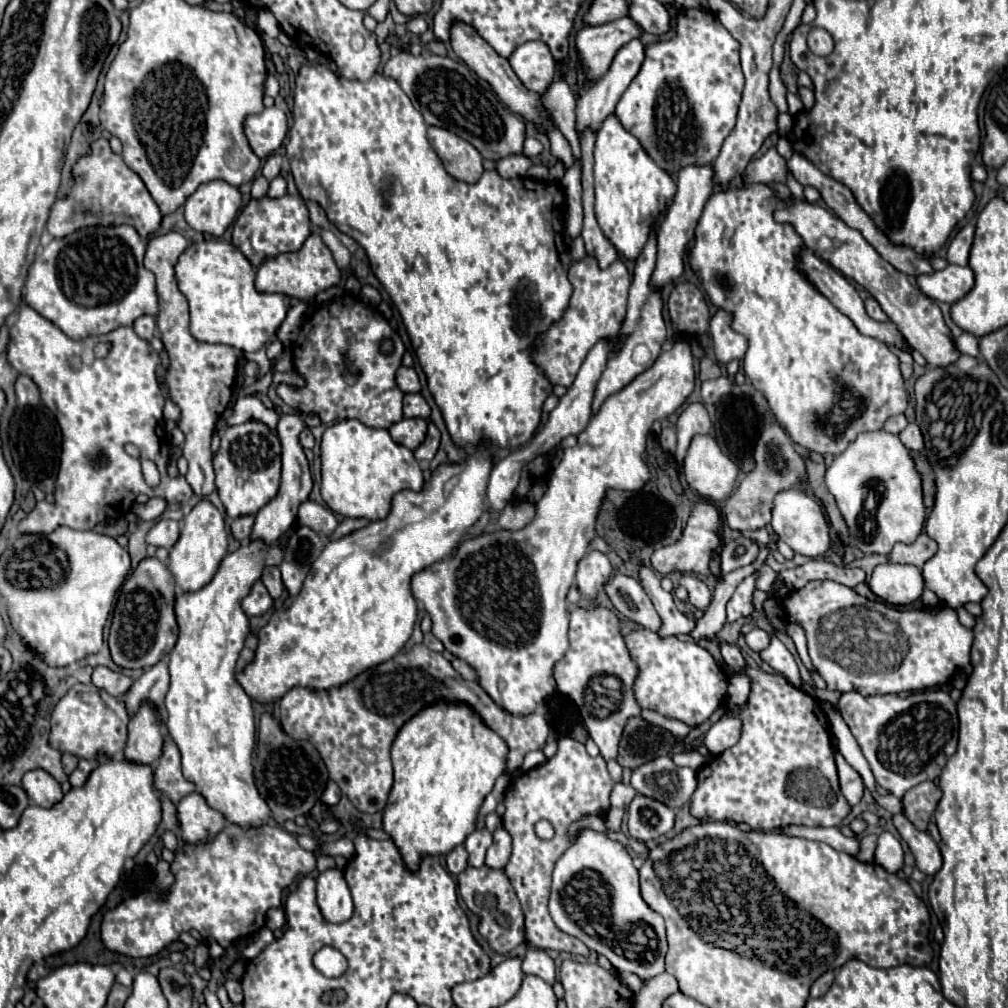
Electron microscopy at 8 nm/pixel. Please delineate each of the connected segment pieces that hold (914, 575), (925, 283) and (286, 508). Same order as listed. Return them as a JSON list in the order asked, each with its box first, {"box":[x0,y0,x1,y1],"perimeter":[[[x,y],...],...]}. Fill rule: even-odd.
[{"box":[868,563,924,605],"perimeter":[[[884,563],[874,569],[868,585],[886,603],[906,605],[922,595],[924,579],[920,569],[914,565]]]},{"box":[916,265,974,305],"perimeter":[[[946,265],[942,271],[934,271],[930,275],[918,275],[916,283],[922,289],[922,293],[928,295],[930,299],[952,305],[972,289],[974,273],[970,267]]]},{"box":[250,415,312,545],"perimeter":[[[296,415],[280,417],[278,435],[282,441],[282,483],[280,483],[280,491],[274,497],[274,501],[264,505],[256,513],[256,523],[254,523],[254,529],[250,533],[250,541],[264,541],[266,545],[276,541],[296,521],[298,505],[302,501],[306,501],[310,491],[312,491],[312,477],[310,477],[310,469],[308,469],[308,461],[306,461],[306,455],[298,443],[298,435],[302,429],[304,429],[304,421],[300,417],[296,417]]]}]

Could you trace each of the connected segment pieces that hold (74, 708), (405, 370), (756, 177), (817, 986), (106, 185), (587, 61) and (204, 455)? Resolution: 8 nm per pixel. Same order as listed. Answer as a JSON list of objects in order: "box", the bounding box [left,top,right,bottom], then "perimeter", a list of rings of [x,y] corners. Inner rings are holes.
[{"box":[48,685,130,761],"perimeter":[[[74,685],[56,703],[56,707],[52,711],[52,727],[50,727],[48,743],[50,743],[50,747],[54,747],[62,753],[76,755],[78,759],[94,761],[100,755],[98,751],[104,751],[104,755],[108,755],[108,757],[116,757],[118,753],[122,753],[122,749],[126,745],[128,721],[130,721],[130,715],[122,701],[118,701],[114,697],[104,701],[100,697],[100,691],[94,685]]]},{"box":[396,367,420,393],"perimeter":[[[400,367],[396,373],[396,383],[402,393],[418,393],[420,391],[420,381],[414,369],[410,367]]]},{"box":[742,147,788,185],"perimeter":[[[772,147],[760,159],[750,161],[742,177],[746,183],[770,183],[770,181],[774,181],[774,183],[786,185],[786,175],[788,175],[786,161],[778,155],[776,147]]]},{"box":[810,971,834,997],"perimeter":[[[826,971],[826,975],[818,977],[818,979],[814,981],[814,985],[810,987],[810,997],[822,997],[822,995],[830,989],[832,981],[834,981],[834,973],[832,973],[832,971]]]},{"box":[48,139,162,237],"perimeter":[[[106,139],[94,143],[90,155],[78,159],[74,167],[74,185],[64,199],[58,199],[48,219],[48,233],[52,237],[66,237],[78,227],[88,225],[132,225],[142,237],[150,237],[162,221],[162,213],[148,193],[144,181],[124,163],[122,155],[114,155]]]},{"box":[574,17,640,89],"perimeter":[[[630,17],[578,31],[574,43],[580,67],[584,71],[584,89],[608,71],[618,49],[634,37],[640,37],[640,27]]]},{"box":[144,233,238,497],"perimeter":[[[166,233],[158,235],[148,241],[144,267],[150,269],[156,275],[156,289],[160,297],[160,315],[158,315],[158,329],[164,341],[164,347],[170,355],[170,365],[166,371],[166,383],[170,387],[172,401],[178,405],[182,417],[180,417],[180,431],[184,433],[184,457],[188,461],[188,473],[186,481],[194,489],[194,493],[206,497],[210,495],[214,485],[214,467],[212,467],[212,455],[210,455],[210,439],[214,433],[214,425],[218,417],[224,413],[232,399],[232,383],[236,377],[238,367],[238,351],[234,347],[226,345],[208,345],[200,343],[190,335],[188,329],[188,301],[180,293],[176,285],[174,265],[178,261],[178,255],[186,251],[188,241],[180,233]]]}]

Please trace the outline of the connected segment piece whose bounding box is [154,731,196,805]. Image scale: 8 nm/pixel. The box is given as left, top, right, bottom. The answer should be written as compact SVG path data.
M164 731L164 747L162 747L162 759L158 761L154 769L154 789L164 793L174 805L188 793L196 789L192 781L188 781L182 775L182 765L180 765L180 751L168 731Z

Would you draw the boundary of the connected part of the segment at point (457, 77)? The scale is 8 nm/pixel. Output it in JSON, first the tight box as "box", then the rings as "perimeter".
{"box":[384,49,524,161],"perimeter":[[[424,49],[418,57],[400,51],[384,65],[384,75],[394,79],[410,97],[412,105],[422,113],[426,125],[442,127],[472,143],[484,159],[498,161],[508,155],[522,155],[524,121],[508,111],[498,95],[478,79],[478,75],[464,63],[440,57]]]}

